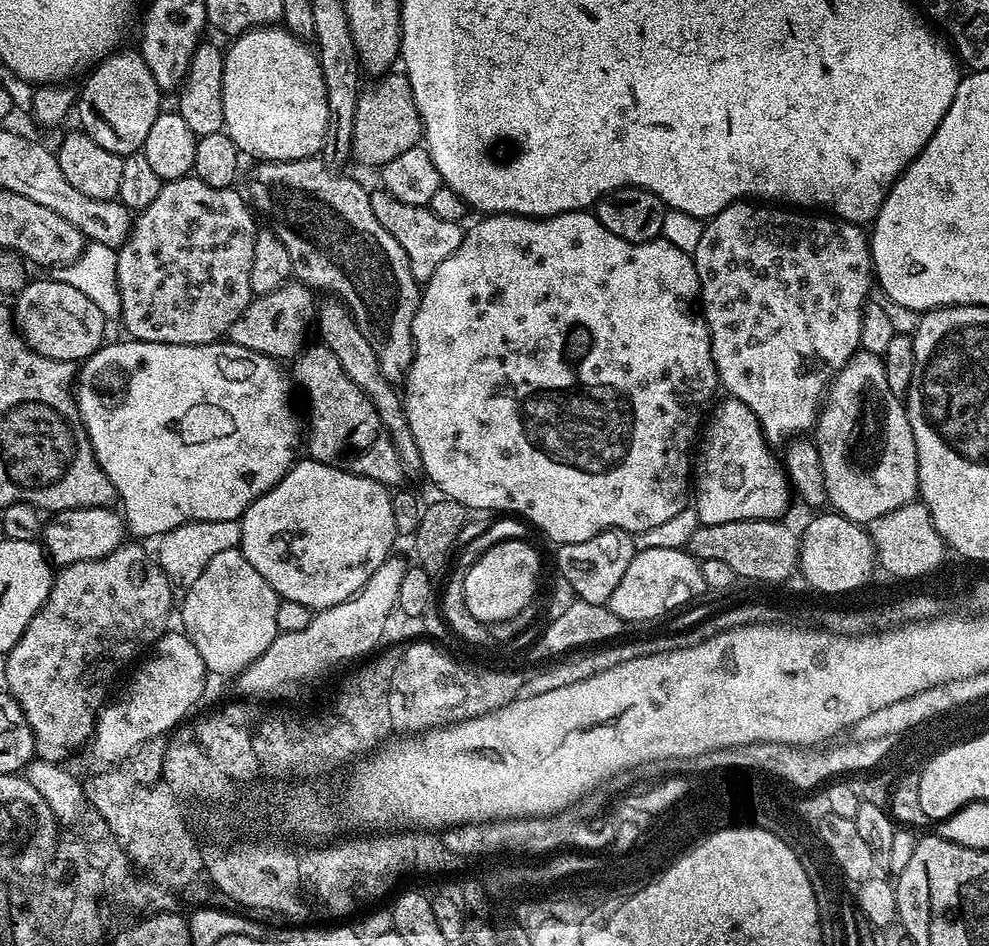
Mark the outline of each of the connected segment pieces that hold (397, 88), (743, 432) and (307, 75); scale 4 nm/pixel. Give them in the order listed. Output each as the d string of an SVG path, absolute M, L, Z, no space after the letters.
M392 70L375 80L372 86L365 85L361 89L356 102L351 148L354 160L366 166L381 168L399 154L417 147L423 137L423 128L407 76L401 71Z
M731 398L718 404L703 425L694 456L694 507L700 523L780 520L788 508L790 481L781 461L772 457L754 410Z
M283 26L252 28L235 37L224 52L222 74L222 106L224 131L245 157L261 160L301 160L316 156L324 147L328 107L326 82L322 78L319 55L309 41L301 40L295 32Z

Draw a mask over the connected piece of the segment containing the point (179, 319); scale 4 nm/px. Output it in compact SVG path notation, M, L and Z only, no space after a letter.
M195 174L165 180L154 202L133 219L132 232L116 252L119 319L124 320L129 337L159 344L212 344L227 337L230 326L238 322L242 310L254 299L250 270L258 223L249 201L236 191L235 187L206 186Z

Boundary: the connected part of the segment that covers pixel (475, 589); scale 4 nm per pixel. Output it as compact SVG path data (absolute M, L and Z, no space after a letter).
M527 539L500 541L466 568L465 598L474 617L491 626L503 619L513 618L537 599L538 594L532 590L532 579L538 570L532 556L536 548L537 545Z

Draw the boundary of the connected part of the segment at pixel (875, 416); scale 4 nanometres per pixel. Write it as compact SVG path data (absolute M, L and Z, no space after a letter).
M859 351L846 362L846 366L828 385L826 399L816 419L814 429L816 449L824 470L824 488L828 491L828 504L847 520L861 526L876 520L903 504L913 503L920 491L918 482L918 454L914 446L914 434L910 430L905 401L890 390L886 382L886 370L881 357Z

